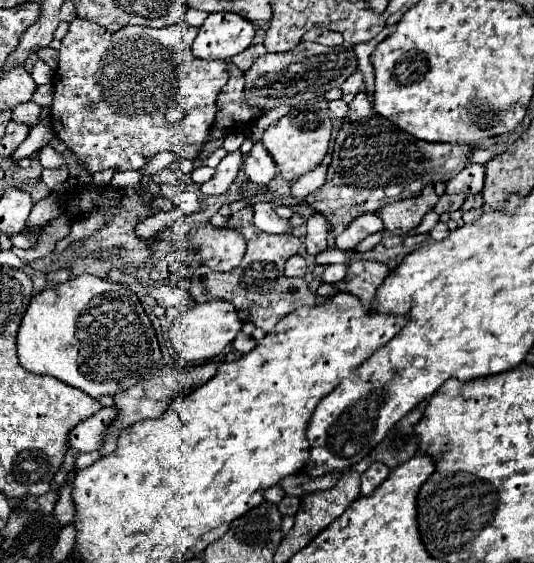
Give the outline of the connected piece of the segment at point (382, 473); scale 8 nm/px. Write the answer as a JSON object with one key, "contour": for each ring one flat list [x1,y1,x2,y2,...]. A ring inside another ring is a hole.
{"contour":[[380,462,370,464,370,468,362,474,362,490,360,490,360,494,362,494,362,496,372,494,372,492,388,478,388,474,390,474,388,466,384,466,384,464,380,464]]}

